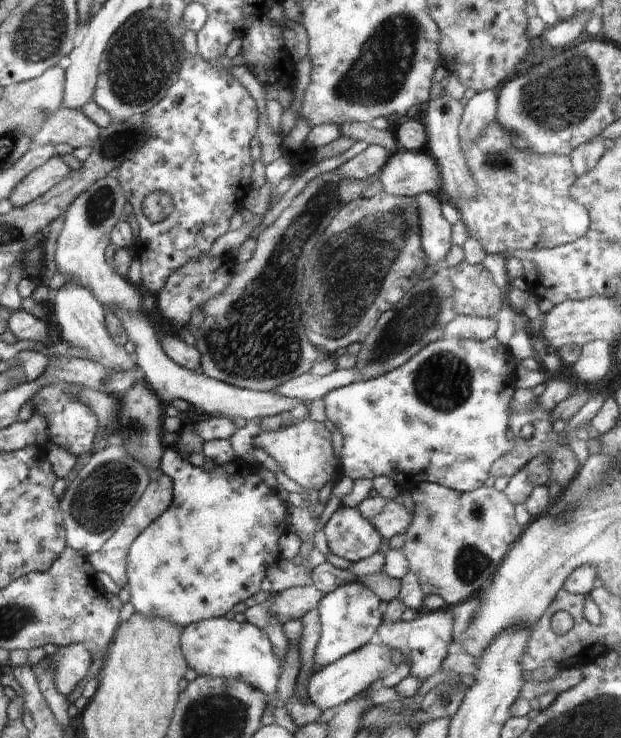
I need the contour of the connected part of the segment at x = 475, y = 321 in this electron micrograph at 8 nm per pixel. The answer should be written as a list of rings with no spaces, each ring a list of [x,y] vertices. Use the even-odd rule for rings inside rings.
[[[457,315],[443,331],[443,339],[459,337],[460,339],[475,339],[484,341],[495,337],[498,329],[497,319],[494,317],[472,317],[471,315]]]

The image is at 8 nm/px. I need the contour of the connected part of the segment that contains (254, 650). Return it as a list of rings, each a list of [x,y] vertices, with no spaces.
[[[215,617],[183,628],[180,636],[186,664],[198,673],[222,679],[242,678],[268,698],[275,697],[284,664],[276,657],[273,645],[262,629],[249,623],[238,623]]]

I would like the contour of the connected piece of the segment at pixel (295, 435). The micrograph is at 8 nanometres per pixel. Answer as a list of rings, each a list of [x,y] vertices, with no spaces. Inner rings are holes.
[[[311,419],[298,421],[293,426],[283,426],[276,431],[262,431],[258,437],[253,438],[253,446],[263,448],[276,461],[280,471],[304,498],[309,490],[320,491],[341,474],[339,456],[334,451],[331,432],[323,423]]]

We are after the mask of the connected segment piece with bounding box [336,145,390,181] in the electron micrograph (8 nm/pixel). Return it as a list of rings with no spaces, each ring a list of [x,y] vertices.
[[[370,145],[366,150],[354,156],[345,164],[337,168],[336,172],[340,177],[352,177],[365,181],[367,176],[378,174],[389,160],[388,150],[381,145]]]

